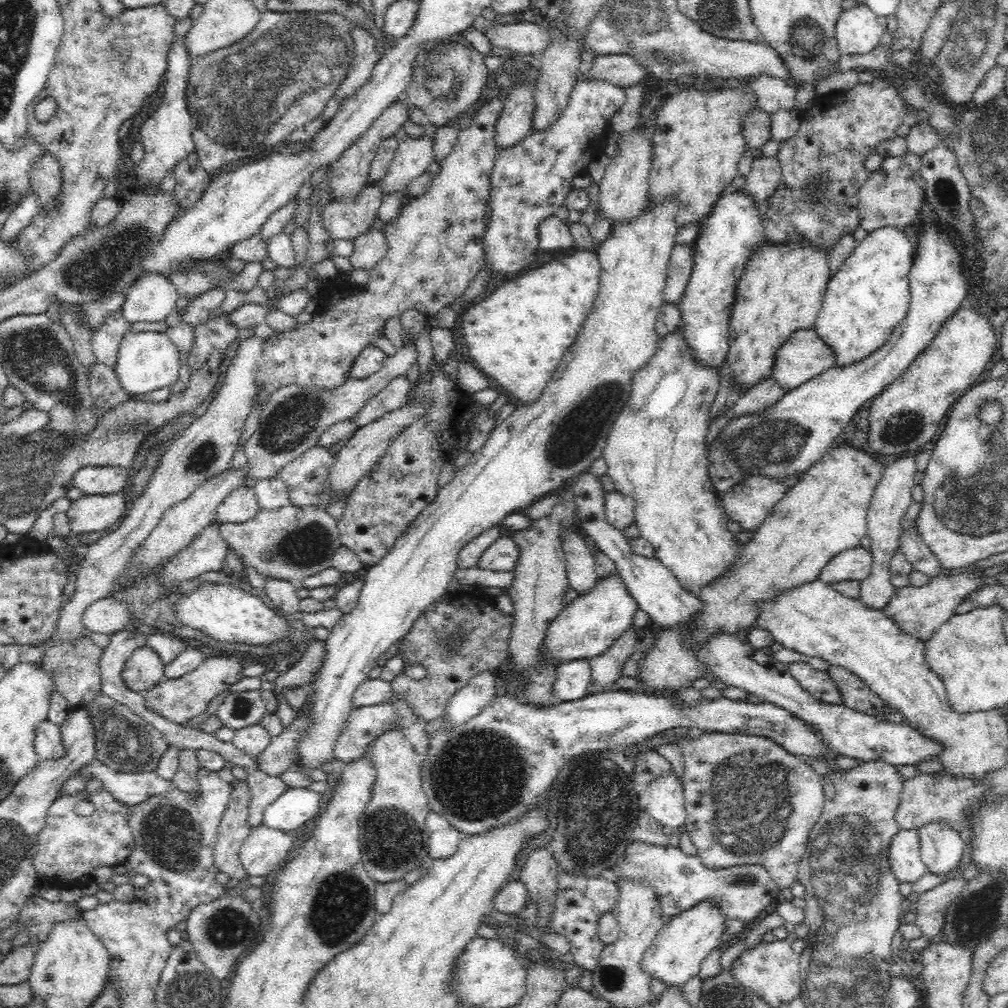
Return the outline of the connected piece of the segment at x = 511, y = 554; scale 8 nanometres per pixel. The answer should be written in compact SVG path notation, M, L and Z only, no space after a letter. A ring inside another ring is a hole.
M501 537L482 554L478 567L489 572L504 570L513 571L520 558L520 549L510 538Z

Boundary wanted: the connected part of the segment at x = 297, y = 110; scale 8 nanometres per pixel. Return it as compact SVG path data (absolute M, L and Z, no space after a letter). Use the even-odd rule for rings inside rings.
M313 11L298 12L270 12L262 13L256 28L248 33L242 40L214 52L209 52L206 56L200 56L192 61L189 82L187 83L187 110L192 117L192 136L195 142L195 151L198 154L200 163L198 166L204 168L209 174L212 170L219 170L222 165L236 158L246 158L264 152L264 148L276 146L278 142L284 140L284 136L289 136L296 128L303 127L310 121L314 121L327 105L330 97L347 76L347 68L351 66L355 56L355 44L352 38L353 24L346 20L346 17L336 13L315 13Z

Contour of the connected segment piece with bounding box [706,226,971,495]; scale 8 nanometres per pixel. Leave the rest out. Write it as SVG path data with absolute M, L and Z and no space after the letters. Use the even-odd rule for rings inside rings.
M933 228L923 229L918 237L914 260L908 276L910 304L906 317L898 323L892 336L870 358L852 363L847 367L832 367L814 379L800 384L792 391L785 391L770 408L754 412L749 416L736 416L722 427L721 432L708 442L706 448L707 471L718 494L727 493L736 484L752 476L764 475L772 479L804 474L823 454L833 446L834 438L842 432L858 409L868 400L873 400L889 384L892 384L910 363L930 344L935 334L963 305L970 301L962 270L962 255L952 239L944 231Z

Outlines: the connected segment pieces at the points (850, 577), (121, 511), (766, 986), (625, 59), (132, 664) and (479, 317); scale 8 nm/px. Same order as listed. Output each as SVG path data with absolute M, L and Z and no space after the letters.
M857 546L834 556L819 572L819 580L830 585L844 581L862 581L870 574L872 556L869 550Z
M124 489L114 494L83 495L72 501L67 511L71 534L109 529L124 519L130 502L131 495Z
M775 939L772 942L764 942L745 948L732 962L730 970L734 980L752 990L757 996L772 1007L780 1007L783 1003L790 1003L801 995L801 966L800 957L794 953L792 944L786 944L784 940Z
M598 55L588 72L581 78L606 81L616 87L627 88L640 85L649 79L644 67L640 67L636 60L627 55Z
M149 645L137 647L126 662L121 678L129 690L134 690L136 693L145 692L158 680L164 679L165 667L158 653Z
M581 250L561 260L551 260L548 266L538 267L538 270L527 269L526 274L496 288L464 314L462 332L470 360L474 360L475 367L482 374L494 378L524 405L533 403L547 387L566 350L576 340L584 320L588 318L588 312L593 311L599 293L600 273L596 252Z

